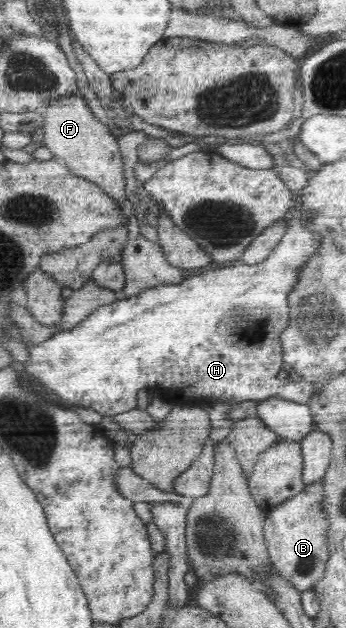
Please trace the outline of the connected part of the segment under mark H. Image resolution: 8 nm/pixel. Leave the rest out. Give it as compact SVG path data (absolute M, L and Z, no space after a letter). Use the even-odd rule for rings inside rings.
M275 165L280 178L291 190L296 200L295 211L290 226L287 227L282 240L272 249L266 260L258 264L244 264L240 260L224 265L222 268L211 269L200 275L193 275L178 284L166 284L146 289L137 296L117 300L113 304L102 306L92 312L89 318L71 330L58 332L45 342L29 348L30 359L23 364L22 374L34 378L37 386L46 392L54 392L62 402L92 408L96 412L110 417L122 412L136 409L138 390L152 388L153 394L164 402L171 402L174 407L178 404L192 402L248 402L248 400L263 401L272 397L292 400L300 404L314 396L311 384L291 383L276 376L284 368L281 340L278 340L278 326L291 324L289 320L289 295L292 288L298 284L298 270L306 264L316 250L320 248L322 235L304 227L304 219L300 217L302 206L302 188L306 188L312 177L306 170L292 165ZM272 308L276 312L276 340L256 342L248 346L230 346L222 334L220 324L222 318L238 318L242 312Z

